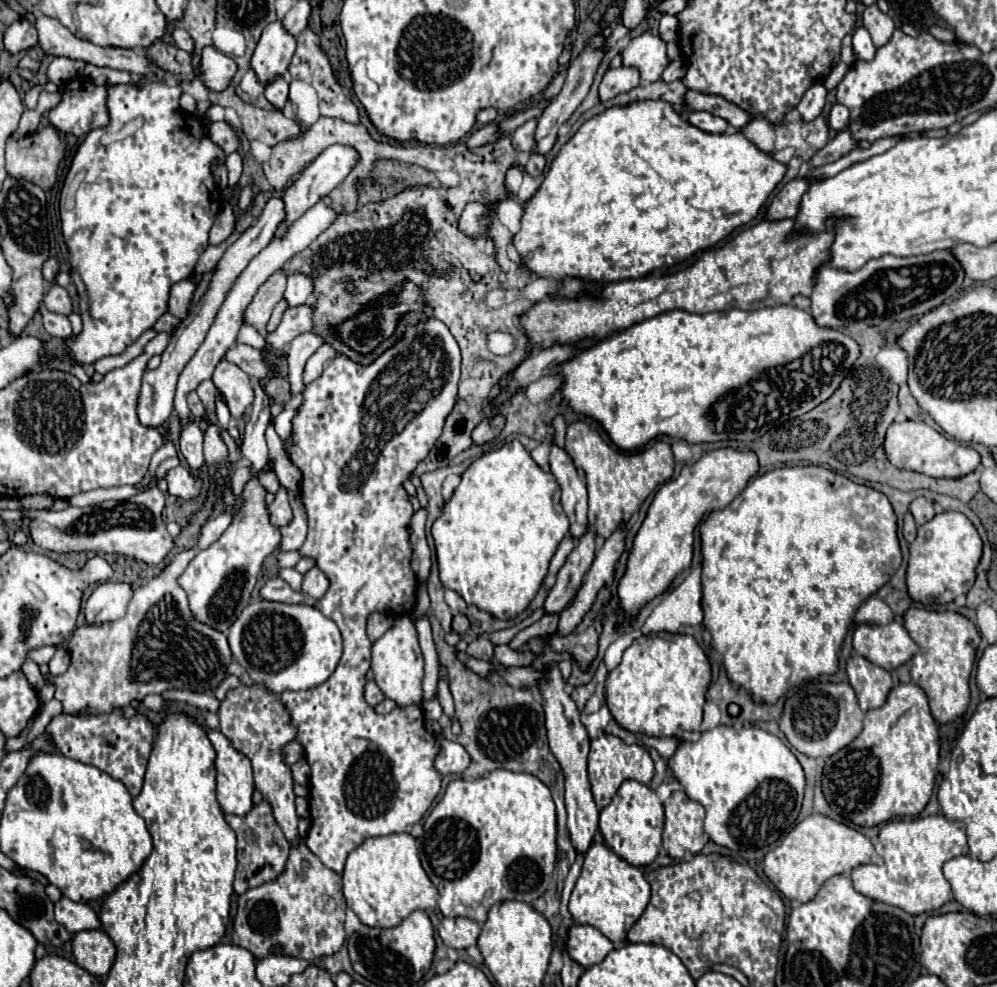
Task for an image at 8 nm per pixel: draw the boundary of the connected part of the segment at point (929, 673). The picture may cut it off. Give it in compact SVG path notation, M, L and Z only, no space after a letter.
M908 609L904 615L904 627L920 647L920 653L912 659L910 675L912 683L918 685L930 703L932 717L938 723L952 723L956 717L962 717L970 703L970 673L974 667L976 647L980 643L978 629L972 621L954 611L926 611L926 609Z

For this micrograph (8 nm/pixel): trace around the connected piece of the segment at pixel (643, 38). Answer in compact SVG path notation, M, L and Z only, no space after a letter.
M638 35L622 49L622 65L638 69L642 81L654 83L660 79L664 67L668 65L666 43L658 35Z

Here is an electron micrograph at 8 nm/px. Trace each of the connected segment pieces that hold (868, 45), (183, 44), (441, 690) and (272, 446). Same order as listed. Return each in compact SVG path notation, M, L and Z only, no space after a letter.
M858 27L852 35L852 49L854 49L854 57L858 61L872 61L876 47L870 39L870 33L864 27Z
M174 27L172 37L174 37L174 41L176 41L176 45L178 45L180 49L184 49L184 51L188 51L188 53L194 49L194 41L192 41L192 37L188 35L188 31L184 31L184 29L180 29L180 27Z
M440 669L440 679L438 679L438 699L440 705L444 709L444 715L448 715L450 719L454 719L454 703L452 703L452 695L448 689L448 679L446 679L446 669Z
M268 425L264 435L266 435L266 443L268 443L270 457L274 459L274 471L276 471L276 477L278 477L280 485L286 487L288 491L300 493L302 473L300 473L300 469L288 459L288 455L284 453L282 441L278 439L278 435L276 435L276 431L274 431L274 425Z

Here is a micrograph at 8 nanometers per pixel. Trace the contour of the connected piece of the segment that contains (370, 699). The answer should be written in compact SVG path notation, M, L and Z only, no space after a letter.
M368 681L368 683L366 683L366 687L364 687L364 699L366 699L366 703L372 705L372 707L384 701L384 699L382 699L382 691L378 691L378 685L376 685L374 681Z

